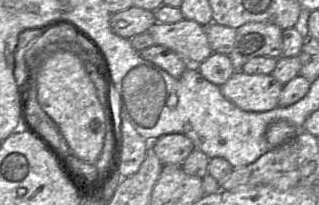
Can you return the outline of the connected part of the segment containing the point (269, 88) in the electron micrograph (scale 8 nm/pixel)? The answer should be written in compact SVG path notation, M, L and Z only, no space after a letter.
M235 71L226 83L220 86L221 93L238 108L247 112L264 112L279 105L279 95L283 85L275 80L271 74L246 74Z

